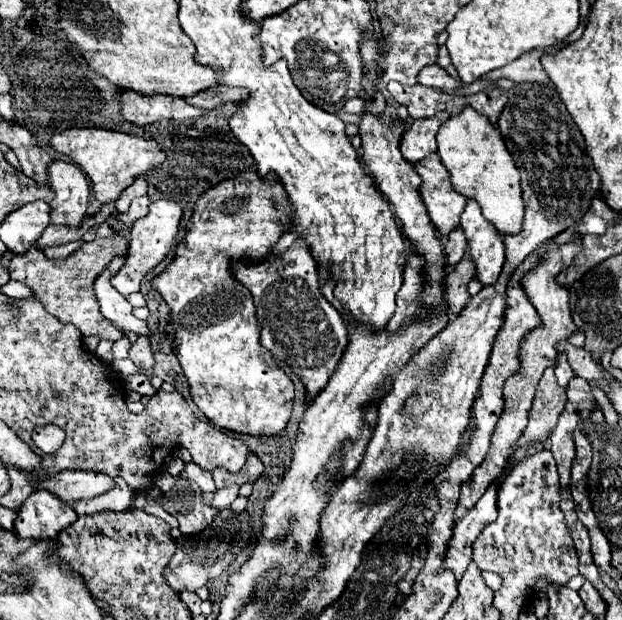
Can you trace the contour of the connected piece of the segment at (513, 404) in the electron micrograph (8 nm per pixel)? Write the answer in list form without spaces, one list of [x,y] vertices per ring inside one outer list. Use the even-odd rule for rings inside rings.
[[[549,253],[537,267],[533,267],[525,277],[523,277],[523,289],[529,297],[529,301],[533,303],[533,307],[537,309],[539,317],[541,317],[541,323],[537,329],[533,329],[523,345],[521,345],[521,369],[509,377],[505,381],[505,389],[503,389],[503,399],[505,399],[505,409],[499,417],[499,423],[495,425],[495,431],[493,431],[493,437],[491,437],[491,449],[485,457],[485,463],[481,463],[481,469],[475,469],[475,475],[465,483],[465,489],[461,493],[461,499],[459,499],[459,507],[457,507],[457,519],[465,515],[465,511],[469,507],[473,507],[473,503],[477,503],[477,499],[485,493],[485,489],[501,475],[503,467],[507,465],[509,461],[509,455],[513,453],[513,447],[517,443],[517,439],[521,437],[521,431],[527,427],[527,413],[529,413],[529,407],[533,403],[533,395],[535,395],[535,387],[543,375],[543,371],[547,367],[551,367],[557,359],[557,349],[555,345],[559,341],[565,341],[575,329],[577,325],[571,321],[571,311],[569,311],[569,293],[565,287],[561,287],[557,281],[555,281],[555,275],[561,273],[565,269],[565,261],[563,261],[563,253]]]

